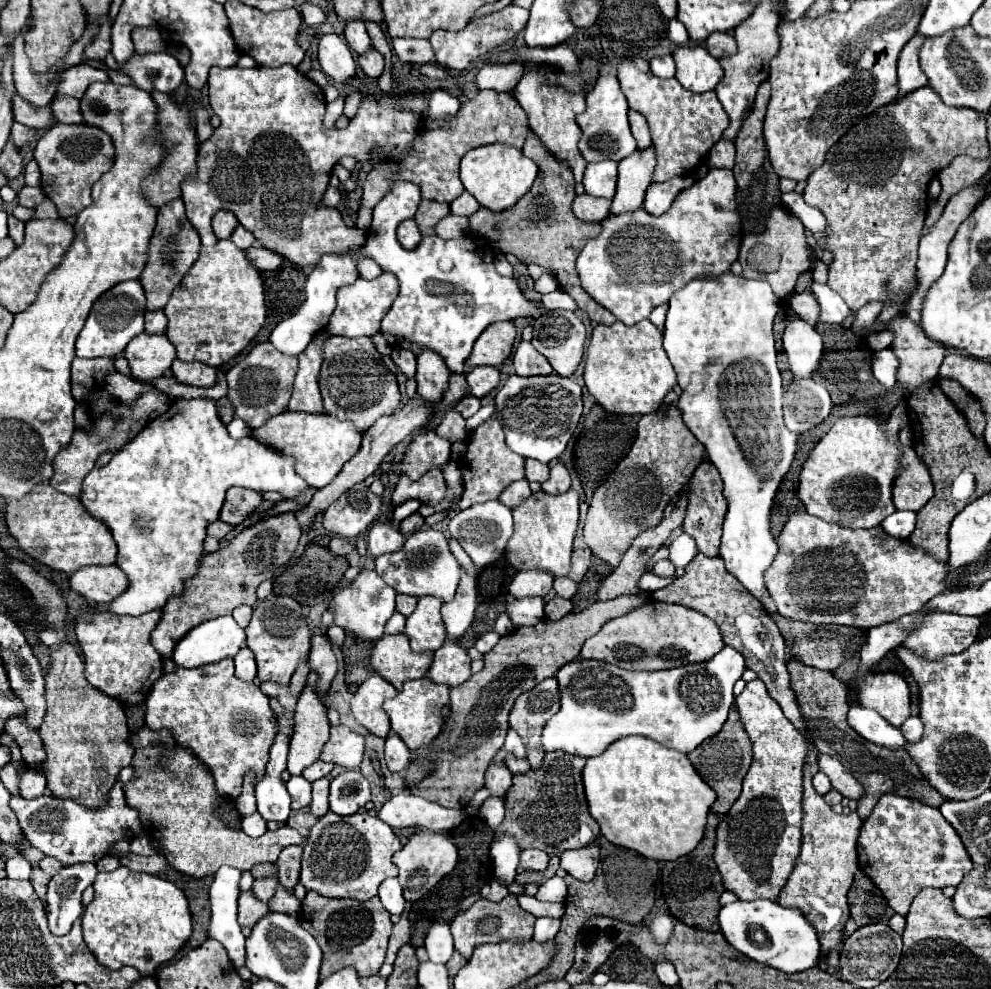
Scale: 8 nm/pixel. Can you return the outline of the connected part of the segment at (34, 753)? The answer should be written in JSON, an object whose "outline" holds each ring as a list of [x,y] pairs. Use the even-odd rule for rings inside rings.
{"outline":[[[10,719],[10,723],[6,723],[6,733],[10,733],[16,739],[16,743],[20,745],[26,765],[30,769],[42,771],[40,765],[42,765],[42,759],[46,759],[46,753],[44,753],[38,731],[30,731],[26,727],[24,719]]]}

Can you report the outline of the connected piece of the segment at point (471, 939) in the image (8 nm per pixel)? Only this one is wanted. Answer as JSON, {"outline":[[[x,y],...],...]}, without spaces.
{"outline":[[[508,895],[498,903],[488,901],[488,899],[476,899],[470,905],[470,909],[466,909],[464,913],[454,917],[454,921],[450,923],[450,929],[452,929],[456,951],[464,959],[470,959],[474,949],[482,943],[504,943],[504,941],[526,943],[526,941],[530,941],[532,931],[534,931],[534,921],[536,921],[536,917],[526,913],[524,909],[520,909],[514,895]]]}

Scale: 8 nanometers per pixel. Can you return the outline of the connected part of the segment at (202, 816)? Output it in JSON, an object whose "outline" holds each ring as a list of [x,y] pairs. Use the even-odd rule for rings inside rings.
{"outline":[[[150,745],[134,751],[134,779],[124,785],[126,803],[140,813],[144,833],[154,839],[170,867],[190,877],[214,875],[222,865],[234,865],[248,871],[258,861],[276,861],[280,851],[290,845],[304,845],[304,837],[280,825],[262,837],[250,837],[240,829],[228,827],[218,815],[220,793],[210,769],[182,747]]]}

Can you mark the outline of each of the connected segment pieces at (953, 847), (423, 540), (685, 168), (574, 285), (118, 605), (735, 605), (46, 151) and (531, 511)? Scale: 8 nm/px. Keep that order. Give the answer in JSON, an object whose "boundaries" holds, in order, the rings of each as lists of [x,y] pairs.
{"boundaries":[[[[892,793],[878,799],[874,811],[860,827],[858,863],[884,893],[888,905],[900,915],[908,913],[912,899],[922,889],[958,885],[974,867],[970,855],[966,855],[966,849],[962,847],[962,841],[958,839],[958,833],[950,827],[950,823],[946,823],[938,809]]],[[[424,529],[424,531],[414,531],[406,539],[402,549],[378,557],[376,559],[376,573],[396,593],[414,595],[414,597],[434,595],[434,597],[440,597],[442,601],[452,601],[458,581],[460,581],[460,563],[452,555],[452,551],[448,547],[448,539],[442,531]]],[[[628,59],[618,65],[618,81],[628,99],[630,109],[642,113],[648,121],[652,147],[656,151],[656,169],[652,181],[668,181],[676,175],[690,175],[692,169],[700,169],[712,145],[722,137],[730,123],[728,113],[720,105],[714,91],[692,93],[684,89],[676,77],[660,79],[652,75],[648,61]]],[[[530,131],[528,139],[522,147],[522,153],[530,157],[538,167],[540,173],[526,197],[522,197],[514,207],[502,211],[502,213],[492,213],[490,209],[480,207],[478,213],[470,215],[470,231],[474,235],[486,237],[498,245],[502,253],[512,253],[516,255],[522,263],[536,263],[536,265],[550,265],[556,273],[556,279],[560,287],[578,303],[582,311],[588,313],[588,317],[596,323],[612,325],[616,317],[598,305],[580,285],[578,273],[576,273],[576,257],[586,245],[588,239],[594,239],[602,231],[602,223],[584,223],[574,217],[572,213],[572,199],[574,199],[574,175],[568,167],[566,161],[554,157],[544,143]]],[[[178,399],[170,409],[148,423],[132,441],[128,441],[110,463],[102,467],[92,467],[92,471],[82,481],[80,501],[86,511],[100,519],[114,535],[118,545],[116,565],[128,577],[128,589],[112,603],[100,603],[92,611],[80,611],[78,621],[86,621],[94,613],[116,613],[116,615],[142,615],[166,605],[166,599],[182,593],[182,583],[186,577],[194,575],[196,563],[204,553],[202,541],[206,537],[206,525],[218,519],[224,495],[230,487],[246,487],[258,493],[276,491],[282,497],[296,499],[308,485],[294,469],[294,457],[286,455],[274,447],[262,445],[254,437],[232,439],[226,425],[218,419],[216,401],[212,399]]],[[[698,553],[690,561],[690,565],[686,565],[684,571],[686,573],[682,577],[674,579],[670,585],[654,591],[652,597],[656,601],[676,603],[676,605],[694,609],[694,611],[704,613],[706,617],[714,619],[716,625],[720,627],[724,643],[744,655],[746,665],[758,673],[758,679],[764,681],[770,697],[780,705],[780,709],[796,725],[796,729],[800,729],[800,733],[806,735],[806,731],[802,731],[802,717],[798,715],[798,705],[794,703],[794,693],[790,691],[790,675],[786,671],[786,661],[784,661],[784,637],[780,635],[780,629],[774,623],[774,619],[742,587],[742,583],[738,583],[738,579],[726,571],[722,557],[706,557],[706,555]]],[[[54,123],[38,141],[34,149],[34,161],[40,167],[42,173],[42,191],[46,197],[54,201],[58,207],[58,215],[62,219],[68,219],[72,215],[78,215],[84,207],[92,203],[90,189],[94,181],[100,179],[102,173],[106,173],[114,163],[114,145],[108,133],[104,133],[98,127],[90,125],[64,125]]],[[[574,489],[562,495],[532,493],[514,509],[514,535],[506,545],[506,559],[516,571],[546,571],[554,577],[568,575],[572,541],[578,527],[578,493]]]]}

